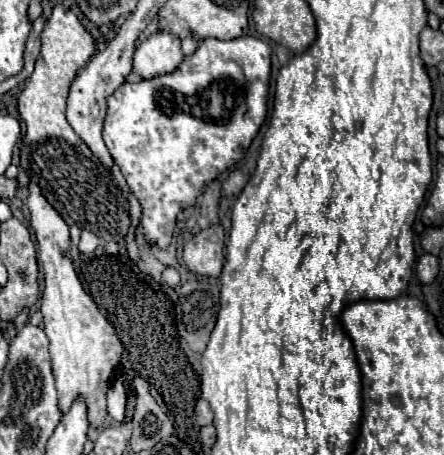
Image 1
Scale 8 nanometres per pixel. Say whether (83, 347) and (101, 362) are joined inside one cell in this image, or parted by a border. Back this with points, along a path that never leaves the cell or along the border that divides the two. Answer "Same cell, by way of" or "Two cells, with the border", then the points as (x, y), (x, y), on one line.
Same cell, by way of (94, 352)

